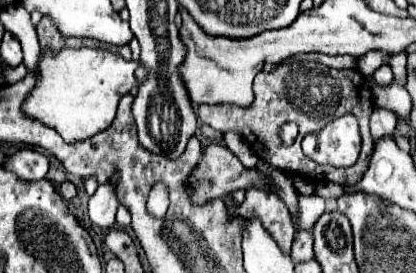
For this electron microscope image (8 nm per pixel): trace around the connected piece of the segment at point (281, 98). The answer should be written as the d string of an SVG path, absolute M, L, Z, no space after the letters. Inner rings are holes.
M285 60L283 64L275 66L271 72L259 72L253 82L255 102L251 108L237 108L233 104L199 104L199 122L209 124L215 130L221 132L237 132L251 150L271 166L297 176L309 176L317 182L339 182L343 186L355 186L367 164L373 150L373 136L369 132L369 116L371 116L371 90L367 82L363 82L363 76L359 70L333 70L319 62L299 62L299 60ZM353 114L359 120L363 148L359 162L355 162L351 168L329 168L319 166L317 162L307 160L307 156L301 150L301 138L307 134L307 126L325 126L327 122L335 120L337 116ZM283 122L295 122L299 126L297 142L289 148L285 148L277 136L277 130Z

